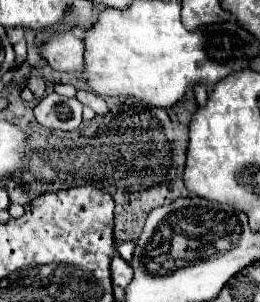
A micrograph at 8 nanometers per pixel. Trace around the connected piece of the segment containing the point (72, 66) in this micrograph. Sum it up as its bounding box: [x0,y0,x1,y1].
[42,32,84,72]

